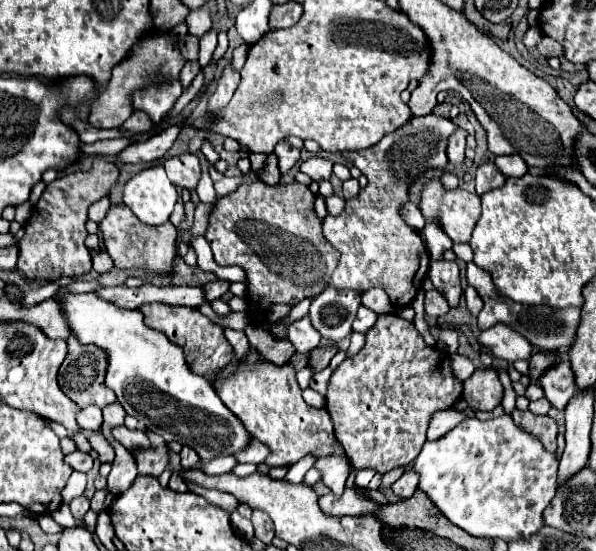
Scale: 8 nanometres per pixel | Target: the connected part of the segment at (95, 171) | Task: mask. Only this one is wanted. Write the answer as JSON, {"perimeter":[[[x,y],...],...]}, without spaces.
{"perimeter":[[[96,157],[90,173],[64,173],[56,181],[52,181],[46,191],[42,193],[40,201],[34,205],[34,215],[24,225],[26,235],[20,239],[20,257],[18,257],[18,271],[27,281],[42,279],[54,281],[60,277],[80,277],[92,269],[92,259],[88,249],[84,247],[86,229],[84,223],[88,221],[88,207],[106,197],[110,187],[118,179],[118,167],[106,161],[104,157]]]}

